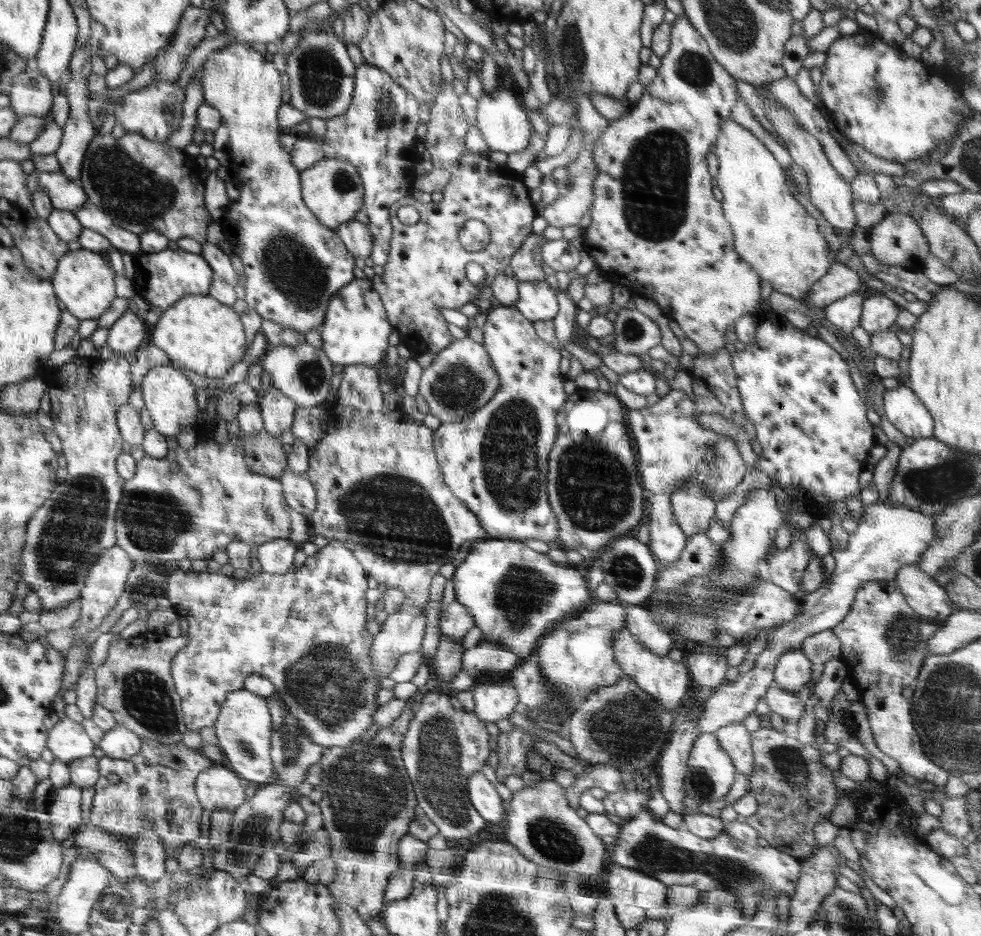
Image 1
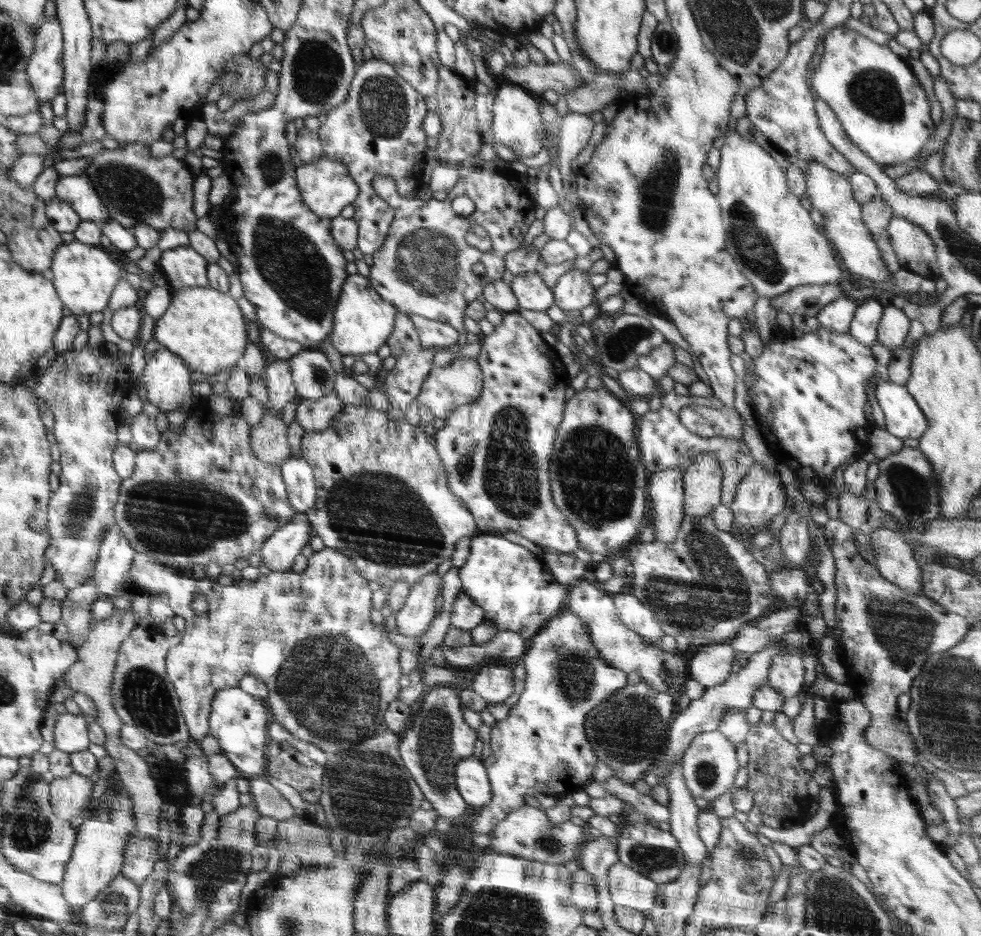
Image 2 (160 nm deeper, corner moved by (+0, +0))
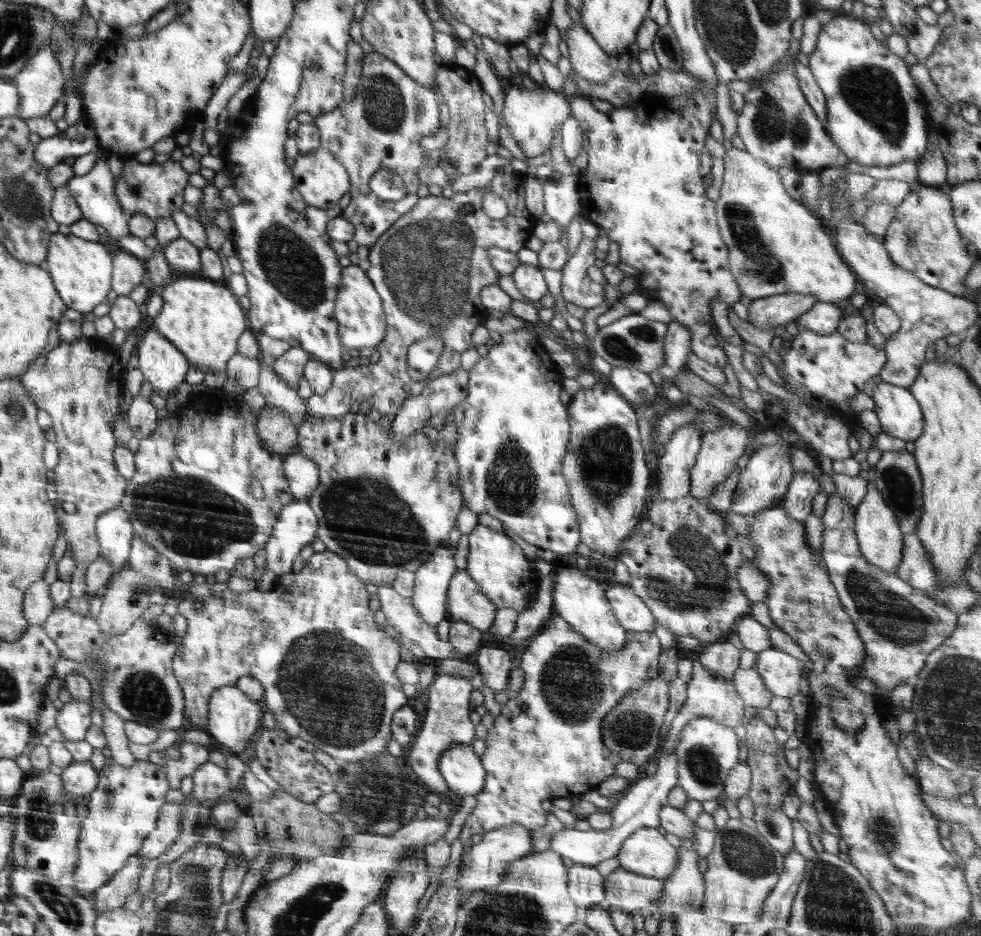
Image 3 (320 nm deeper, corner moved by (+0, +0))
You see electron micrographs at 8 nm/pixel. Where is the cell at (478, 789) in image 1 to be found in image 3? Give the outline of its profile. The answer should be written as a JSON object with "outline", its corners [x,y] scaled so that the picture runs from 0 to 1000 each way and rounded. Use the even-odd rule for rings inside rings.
{"outline":[[[466,795],[448,808],[446,823],[460,846],[485,850],[492,844],[495,824],[490,808],[478,795]]]}

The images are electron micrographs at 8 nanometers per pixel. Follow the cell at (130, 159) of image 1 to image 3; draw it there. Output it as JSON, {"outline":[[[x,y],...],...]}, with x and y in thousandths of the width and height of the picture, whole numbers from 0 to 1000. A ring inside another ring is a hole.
{"outline":[[[137,167],[125,168],[126,183],[118,192],[118,208],[123,222],[135,230],[143,229],[155,235],[174,233],[188,218],[186,205],[192,197],[192,184],[183,179],[183,173],[171,171],[165,175],[154,173],[144,174]]]}

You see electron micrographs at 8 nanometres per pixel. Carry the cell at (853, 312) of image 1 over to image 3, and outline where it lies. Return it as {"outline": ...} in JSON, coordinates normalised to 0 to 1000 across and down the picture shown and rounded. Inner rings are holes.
{"outline":[[[834,322],[825,332],[814,338],[812,345],[817,350],[834,357],[848,357],[853,355],[856,340],[862,333],[863,326]]]}

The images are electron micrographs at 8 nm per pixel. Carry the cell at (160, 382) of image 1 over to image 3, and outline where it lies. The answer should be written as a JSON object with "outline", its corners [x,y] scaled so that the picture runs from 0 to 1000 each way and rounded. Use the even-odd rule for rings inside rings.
{"outline":[[[160,351],[149,354],[137,376],[146,403],[154,410],[156,418],[167,425],[175,422],[194,395],[189,377]]]}

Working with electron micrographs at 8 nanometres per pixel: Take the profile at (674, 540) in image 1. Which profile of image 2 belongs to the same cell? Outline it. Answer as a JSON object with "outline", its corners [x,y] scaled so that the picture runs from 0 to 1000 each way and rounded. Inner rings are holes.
{"outline":[[[685,500],[662,507],[660,530],[665,538],[668,577],[679,581],[688,578],[697,553],[695,500]]]}

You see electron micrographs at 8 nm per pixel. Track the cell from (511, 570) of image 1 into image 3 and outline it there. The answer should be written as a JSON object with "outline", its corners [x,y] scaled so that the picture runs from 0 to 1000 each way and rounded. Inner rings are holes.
{"outline":[[[489,558],[478,571],[478,593],[474,609],[508,652],[521,650],[530,656],[547,640],[550,619],[542,614],[530,582],[516,569],[503,566]]]}

